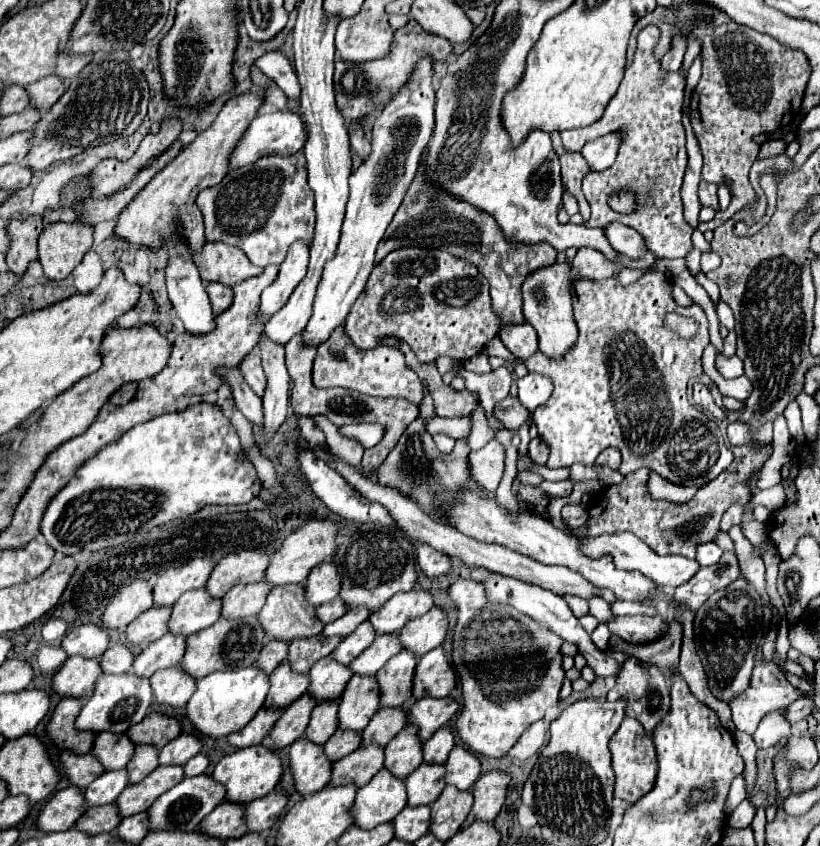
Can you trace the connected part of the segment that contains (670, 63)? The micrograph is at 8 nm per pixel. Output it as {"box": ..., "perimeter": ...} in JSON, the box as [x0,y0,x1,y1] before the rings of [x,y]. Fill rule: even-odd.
{"box":[661,37,687,71],"perimeter":[[[675,37],[671,51],[661,59],[661,71],[679,71],[685,49],[687,49],[687,45],[683,43],[683,39]]]}

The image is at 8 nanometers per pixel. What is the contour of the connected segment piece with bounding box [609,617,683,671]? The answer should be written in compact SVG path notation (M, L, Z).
M673 617L669 621L667 635L663 635L661 639L655 639L655 641L651 641L647 645L631 645L631 643L619 639L617 635L613 635L609 651L629 653L629 655L633 655L637 659L659 665L663 671L675 671L675 667L679 663L681 637L683 637L683 629L679 627L679 623L675 623L675 617Z

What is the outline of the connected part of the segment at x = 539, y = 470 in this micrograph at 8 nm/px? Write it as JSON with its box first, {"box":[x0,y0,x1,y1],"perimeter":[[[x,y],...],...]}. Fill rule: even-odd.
{"box":[527,461,569,481],"perimeter":[[[531,461],[531,467],[529,467],[527,471],[529,471],[529,473],[537,473],[537,475],[541,475],[541,477],[547,479],[547,481],[563,481],[563,479],[567,479],[569,467],[549,469],[549,467],[545,467],[545,465],[537,465],[535,461]]]}

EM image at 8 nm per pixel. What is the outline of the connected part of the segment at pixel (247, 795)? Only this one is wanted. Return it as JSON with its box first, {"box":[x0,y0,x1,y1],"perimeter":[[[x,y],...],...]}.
{"box":[213,745,281,805],"perimeter":[[[263,745],[239,749],[223,757],[213,769],[213,779],[225,787],[225,801],[235,803],[235,805],[245,805],[253,799],[267,795],[277,785],[279,777],[281,777],[281,761],[271,749]]]}

